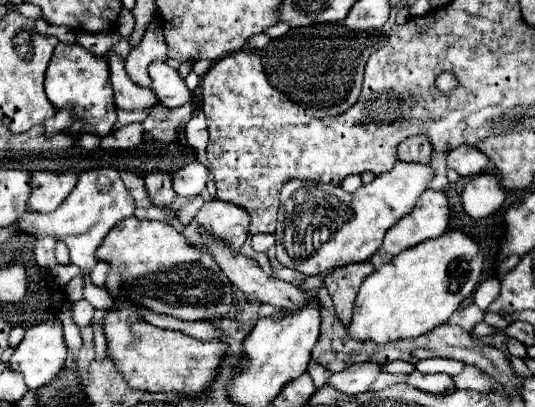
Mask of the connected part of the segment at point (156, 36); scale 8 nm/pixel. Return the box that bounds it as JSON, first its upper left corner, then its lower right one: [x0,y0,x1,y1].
[126,20,166,88]

